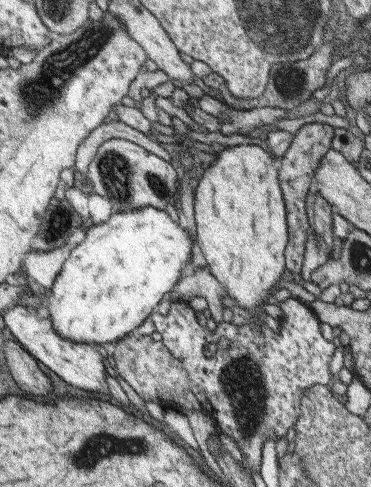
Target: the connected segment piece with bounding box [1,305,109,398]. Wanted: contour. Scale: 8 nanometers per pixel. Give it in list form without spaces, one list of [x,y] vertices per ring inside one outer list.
[[[15,305],[5,309],[2,312],[3,322],[7,330],[16,338],[25,351],[27,351],[35,361],[45,368],[49,368],[51,372],[55,372],[61,380],[65,380],[69,386],[79,388],[79,390],[89,390],[89,392],[99,392],[99,394],[107,394],[105,398],[109,397],[107,392],[108,384],[105,384],[105,366],[103,366],[103,358],[99,356],[99,352],[95,348],[91,348],[89,344],[83,344],[76,341],[65,340],[52,328],[51,320],[49,318],[39,319],[37,311],[25,305]]]

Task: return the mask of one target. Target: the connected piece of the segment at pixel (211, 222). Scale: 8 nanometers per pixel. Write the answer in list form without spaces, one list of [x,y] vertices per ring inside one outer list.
[[[253,139],[241,140],[237,146],[216,153],[212,164],[203,169],[197,182],[193,198],[193,218],[195,218],[194,239],[205,259],[205,268],[215,278],[225,294],[249,312],[249,318],[255,318],[255,324],[261,324],[261,302],[263,296],[275,286],[283,272],[283,251],[287,245],[287,210],[277,183],[277,170],[263,147],[257,146]]]

